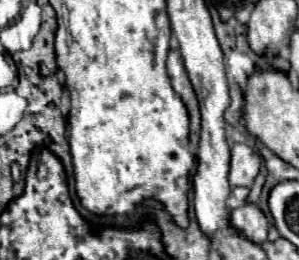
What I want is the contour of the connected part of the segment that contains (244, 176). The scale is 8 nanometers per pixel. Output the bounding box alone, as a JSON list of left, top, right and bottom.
[230,144,260,186]

